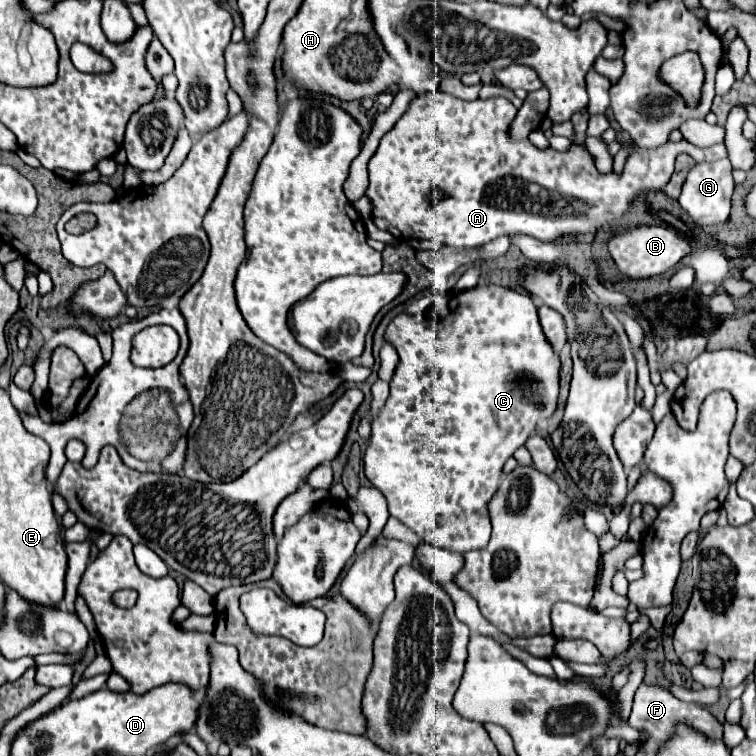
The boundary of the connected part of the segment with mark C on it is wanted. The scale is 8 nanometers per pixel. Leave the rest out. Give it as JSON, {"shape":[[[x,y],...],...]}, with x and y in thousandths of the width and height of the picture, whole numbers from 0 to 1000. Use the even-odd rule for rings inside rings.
{"shape":[[[628,378],[623,384],[615,384],[604,392],[597,392],[591,399],[591,407],[583,413],[562,413],[557,418],[544,418],[544,415],[528,415],[525,421],[517,423],[512,442],[512,450],[517,450],[517,455],[522,458],[525,468],[528,468],[528,481],[522,487],[520,503],[515,505],[515,526],[507,534],[507,540],[501,542],[501,548],[496,550],[496,556],[491,556],[491,582],[483,598],[483,630],[485,635],[499,643],[499,648],[507,651],[515,677],[517,683],[522,683],[525,688],[530,688],[536,696],[541,696],[544,701],[552,701],[554,709],[586,728],[594,730],[620,730],[620,728],[634,728],[642,725],[649,709],[649,690],[647,690],[647,664],[652,659],[652,653],[657,651],[663,635],[665,635],[665,616],[671,611],[673,603],[679,603],[679,598],[694,587],[694,582],[700,579],[700,574],[708,569],[710,556],[716,553],[726,553],[734,545],[737,537],[737,521],[739,521],[739,468],[729,460],[729,455],[724,452],[713,421],[710,421],[710,407],[702,397],[702,392],[689,389],[684,384],[671,384],[663,378]]]}

